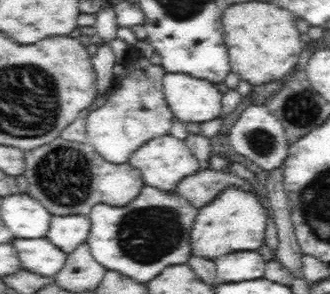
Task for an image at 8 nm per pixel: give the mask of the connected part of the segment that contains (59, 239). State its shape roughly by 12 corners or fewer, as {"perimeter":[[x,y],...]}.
{"perimeter":[[87,215],[52,216],[47,238],[72,253],[87,241]]}

